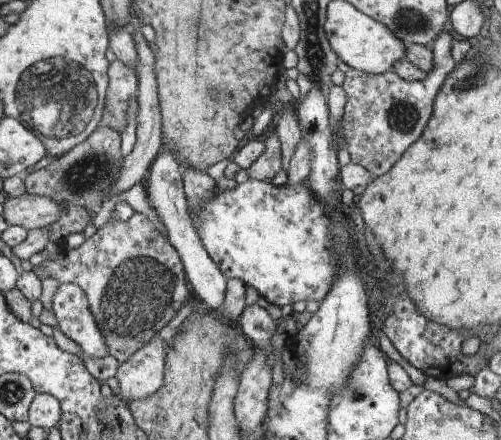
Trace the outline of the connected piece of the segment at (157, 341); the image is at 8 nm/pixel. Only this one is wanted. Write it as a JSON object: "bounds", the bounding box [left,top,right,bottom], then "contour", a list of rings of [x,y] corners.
{"bounds":[116,334,165,402],"contour":[[[161,334],[141,347],[130,359],[118,366],[116,378],[123,400],[135,402],[137,399],[149,398],[163,386],[165,368],[165,342]]]}

